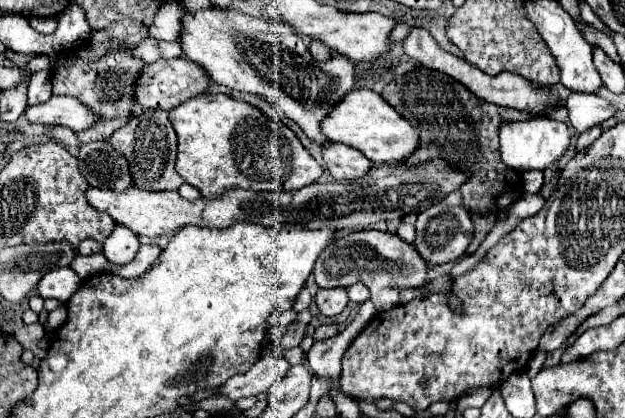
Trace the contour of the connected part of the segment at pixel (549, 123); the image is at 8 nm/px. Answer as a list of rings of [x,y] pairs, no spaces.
[[[532,117],[524,121],[502,121],[498,127],[500,157],[510,169],[522,167],[524,171],[546,169],[550,163],[560,161],[570,147],[570,131],[564,123],[548,117]]]

